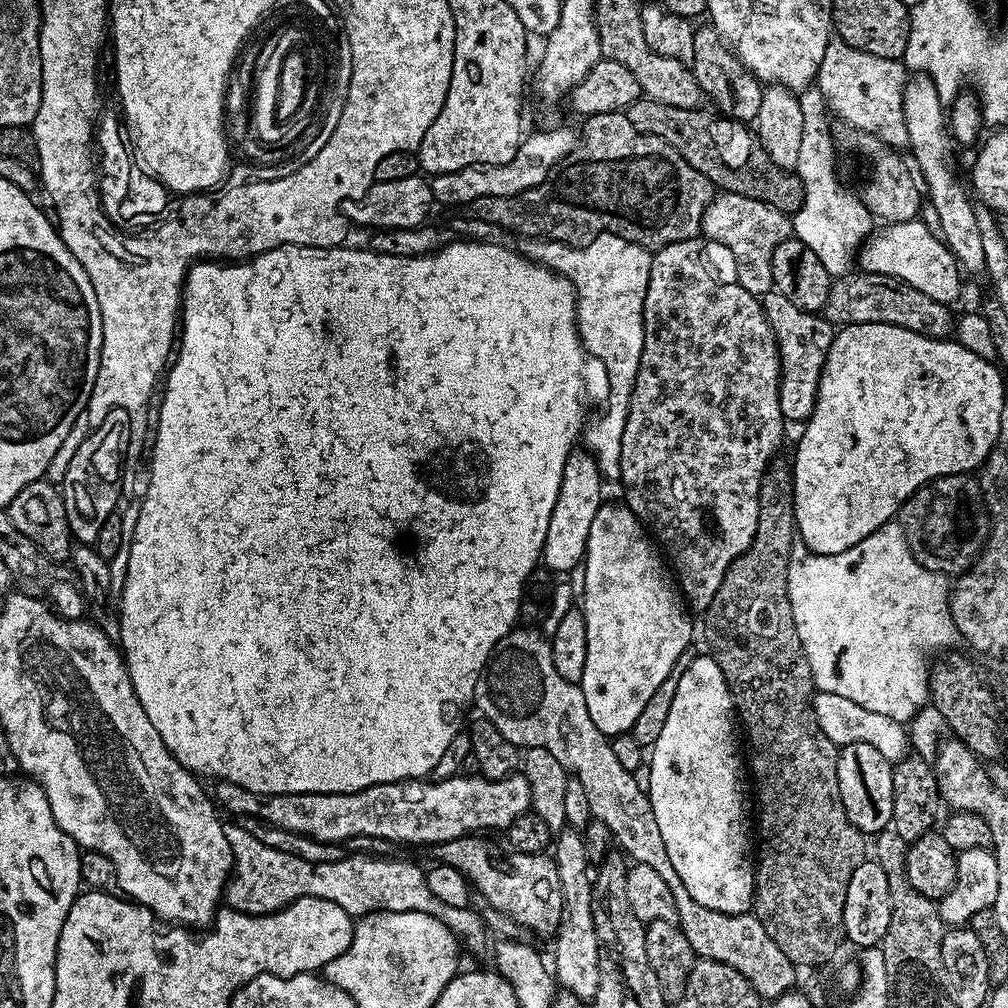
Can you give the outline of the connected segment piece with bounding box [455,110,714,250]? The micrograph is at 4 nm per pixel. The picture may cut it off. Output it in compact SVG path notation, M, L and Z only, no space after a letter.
M625 111L607 112L587 117L583 130L579 131L575 150L567 160L560 160L552 171L538 186L522 190L513 196L487 196L474 198L466 207L455 209L456 216L464 220L468 212L484 224L493 224L496 228L505 228L508 232L517 232L520 238L533 240L553 240L569 244L572 248L584 248L594 238L609 232L626 238L630 242L642 245L643 248L655 250L665 248L667 244L694 240L701 235L700 223L706 206L710 206L714 195L714 185L670 142L657 135L650 135L634 126L631 115Z

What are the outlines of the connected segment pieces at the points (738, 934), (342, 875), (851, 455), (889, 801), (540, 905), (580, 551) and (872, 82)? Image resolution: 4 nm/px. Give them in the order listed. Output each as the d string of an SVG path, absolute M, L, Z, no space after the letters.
M517 626L504 635L502 642L498 642L498 646L492 651L491 658L486 662L486 666L478 678L474 708L480 711L477 713L483 719L494 722L494 726L498 726L502 738L510 738L510 742L514 742L516 748L550 750L550 754L554 754L554 758L558 758L558 762L562 762L564 769L576 776L578 782L582 782L582 787L586 789L586 798L590 798L590 810L593 817L606 822L615 843L621 844L619 847L629 857L632 855L631 859L635 863L645 864L651 866L653 870L658 870L658 874L662 874L663 880L666 881L666 886L670 886L676 899L679 927L686 934L697 957L722 962L726 966L734 966L734 970L738 970L738 974L742 974L746 978L746 982L750 982L750 986L754 986L756 993L768 1002L777 1000L785 992L791 992L797 987L797 965L792 964L790 958L786 958L786 954L782 954L782 950L778 950L778 942L774 942L774 938L770 938L770 934L766 934L766 926L762 926L762 922L756 915L731 916L722 914L718 910L706 910L706 906L701 906L699 902L694 902L694 898L690 898L690 890L681 886L674 866L670 866L666 846L662 846L662 834L658 831L658 822L654 818L654 810L648 801L647 791L642 787L641 781L640 784L636 781L637 777L633 773L627 772L619 764L612 749L611 739L604 736L602 730L598 730L598 726L594 726L594 721L590 719L590 710L586 710L586 698L582 694L580 685L572 684L566 678L562 678L562 674L558 674L558 670L554 666L552 645L549 637L543 631L535 632L532 628Z
M225 823L224 833L232 851L233 870L226 889L229 909L251 916L271 916L298 898L313 896L326 898L326 902L335 902L353 918L368 916L372 912L421 912L439 916L467 951L469 948L472 952L480 952L484 947L489 947L490 932L483 915L479 911L476 913L472 906L459 908L438 902L438 898L430 894L430 886L426 886L425 869L420 869L412 860L348 854L342 862L315 864L306 862L306 858L294 858L294 854L265 846L239 823Z
M849 324L841 327L832 337L832 345L818 386L814 414L803 425L804 433L800 436L800 445L796 448L796 460L794 459L792 464L794 510L799 543L807 546L809 552L816 552L820 556L842 554L850 550L850 546L858 546L858 542L874 534L874 530L889 523L908 501L908 497L914 495L923 484L937 480L939 476L975 473L997 447L996 439L1000 436L1000 423L1004 420L1004 380L1000 377L999 371L1001 372L1001 369L993 361L982 359L952 338L923 336L914 330L906 330L902 326L893 324Z
M854 742L840 748L838 794L842 794L846 818L850 818L850 822L858 831L865 834L879 834L891 825L894 814L893 767L893 761L882 758L882 754L878 754L874 746L866 746L866 742Z
M465 834L447 840L441 844L431 845L432 860L441 864L454 866L477 893L484 895L488 908L497 908L499 912L507 913L508 908L518 909L518 916L528 920L527 929L532 932L544 932L547 928L559 929L564 919L564 898L562 882L558 882L556 861L551 855L535 852L526 854L515 850L499 852L491 848L484 838Z
M573 451L562 470L562 486L558 490L558 502L554 502L554 510L550 514L550 526L546 526L546 542L542 553L543 567L548 567L552 572L568 572L571 568L581 567L584 551L590 538L590 526L594 523L594 514L598 514L602 503L600 484L602 485L602 477L600 468L596 465L595 455L591 451Z
M836 36L827 44L816 86L835 117L837 114L855 131L874 134L891 148L904 150L909 144L904 106L904 88L907 81L908 71L903 61L868 54L842 42Z

